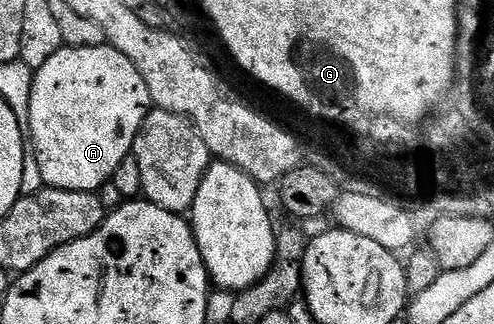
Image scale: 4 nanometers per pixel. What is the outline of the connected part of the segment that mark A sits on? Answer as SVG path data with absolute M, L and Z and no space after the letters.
M106 44L78 50L74 46L65 46L55 52L55 56L33 75L27 127L31 135L31 152L39 160L39 172L43 172L45 186L55 190L100 191L100 186L112 179L115 168L132 155L133 142L150 109L143 76L139 76L135 64L114 46Z

